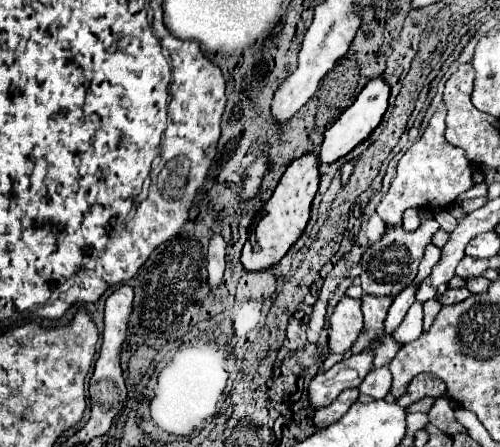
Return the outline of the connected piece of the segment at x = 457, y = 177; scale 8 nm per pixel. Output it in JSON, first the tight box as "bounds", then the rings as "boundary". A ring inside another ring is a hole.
{"bounds":[377,110,473,226],"boundary":[[[437,110],[433,118],[429,120],[429,126],[425,128],[423,136],[403,154],[397,166],[397,176],[389,188],[389,192],[383,196],[381,204],[377,206],[377,214],[385,220],[387,226],[401,224],[403,212],[407,208],[433,208],[441,210],[455,202],[455,198],[469,190],[473,186],[473,168],[469,160],[465,158],[465,152],[449,146],[445,140],[445,114],[447,110]]]}

